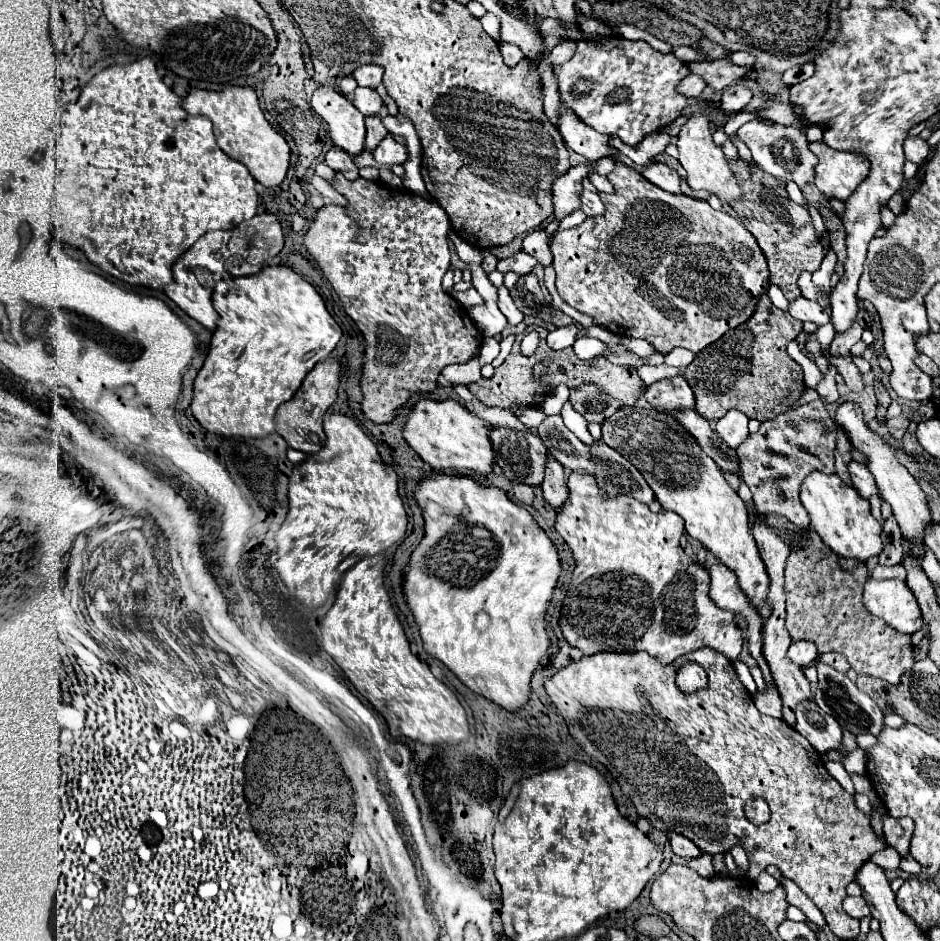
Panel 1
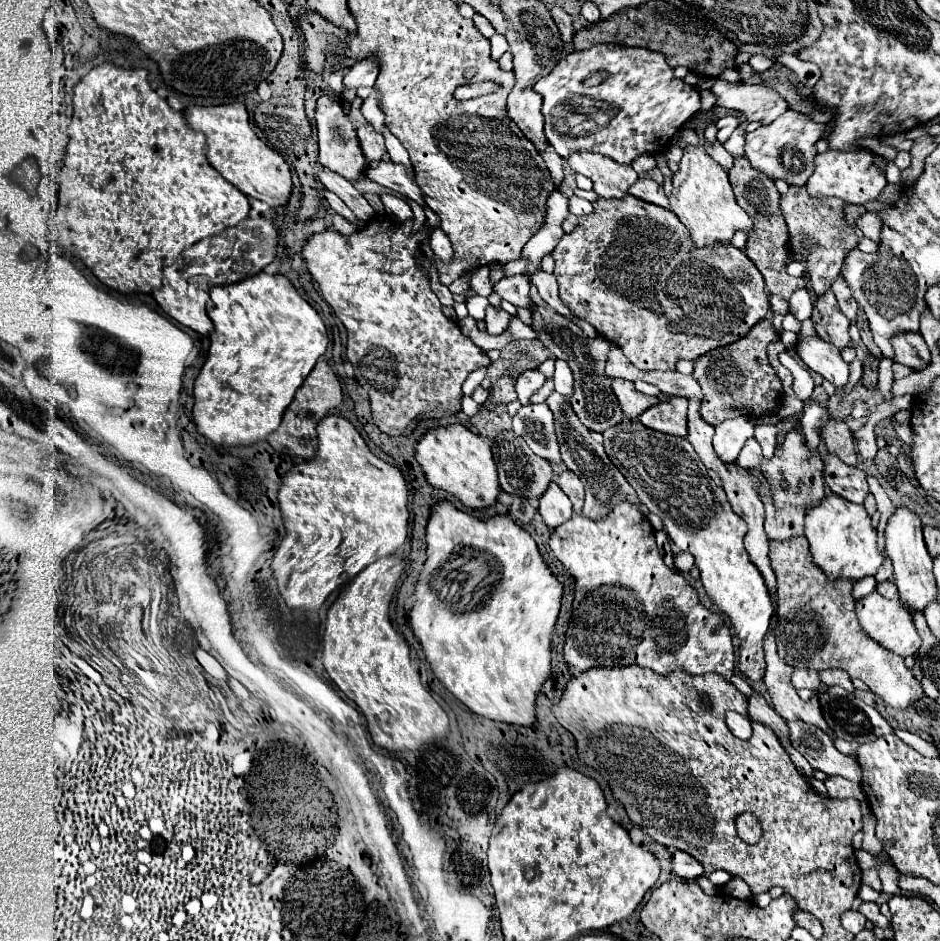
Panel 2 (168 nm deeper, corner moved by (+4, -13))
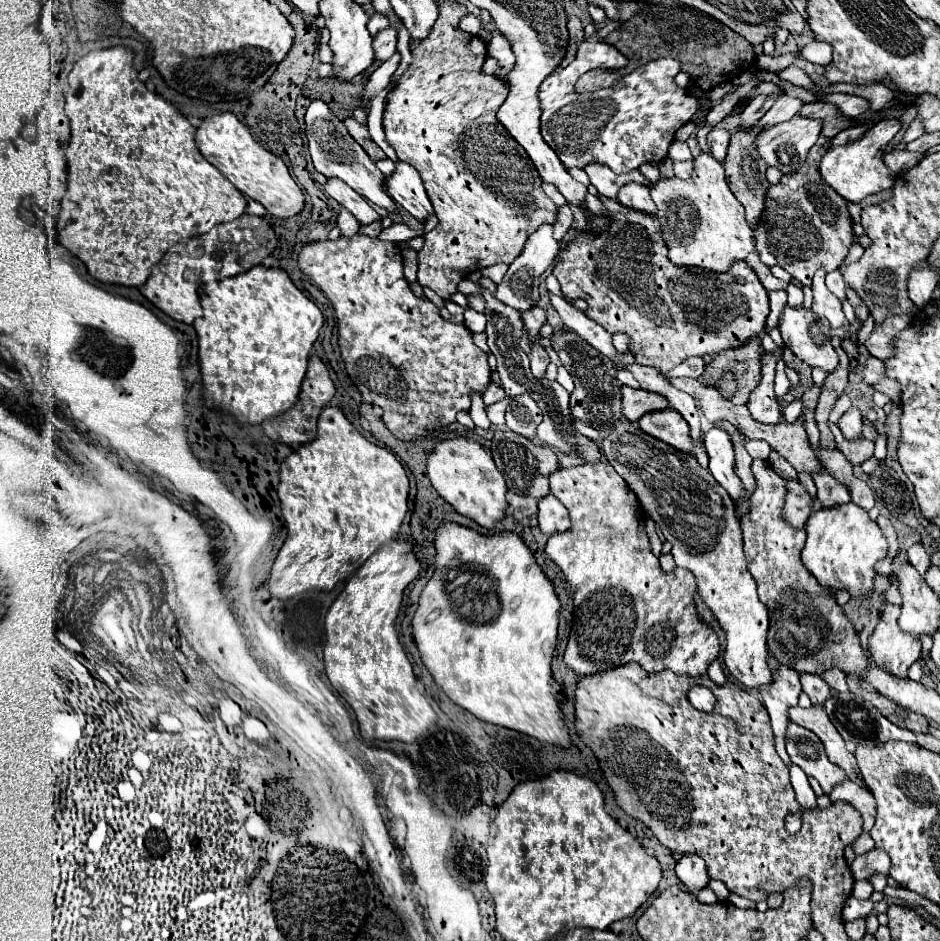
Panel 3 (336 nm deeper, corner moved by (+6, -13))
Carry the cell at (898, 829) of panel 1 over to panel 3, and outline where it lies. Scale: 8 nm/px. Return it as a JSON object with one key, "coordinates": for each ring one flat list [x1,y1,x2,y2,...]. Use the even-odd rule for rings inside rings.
{"coordinates":[[866,831,854,841,854,853,856,853,856,855,862,855,862,853,870,851,872,847,874,847,874,841,872,841,870,833,866,833]]}

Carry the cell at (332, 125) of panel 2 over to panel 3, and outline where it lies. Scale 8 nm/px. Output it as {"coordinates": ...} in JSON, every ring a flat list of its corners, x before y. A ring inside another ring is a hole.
{"coordinates":[[314,99,306,111,306,139,308,139,308,149,310,149,314,169,318,173,322,173,324,177,342,179,356,193,360,193,368,201,372,201,388,211,396,209,394,201,388,197,388,193,384,189,384,175,378,171,378,167,366,155,366,151,350,137,346,125,330,111,330,107,322,99]]}

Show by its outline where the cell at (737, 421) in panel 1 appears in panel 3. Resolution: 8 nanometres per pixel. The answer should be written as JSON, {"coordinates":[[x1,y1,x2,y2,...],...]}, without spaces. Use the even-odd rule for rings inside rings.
{"coordinates":[[712,427,704,433,704,443,710,457,710,473,730,493,730,497,738,501,744,493,744,487,734,473,734,445,730,433,720,427]]}

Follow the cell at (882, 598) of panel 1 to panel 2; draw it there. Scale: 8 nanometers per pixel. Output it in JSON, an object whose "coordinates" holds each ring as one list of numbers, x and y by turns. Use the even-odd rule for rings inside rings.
{"coordinates":[[876,591,866,595,864,599,860,599,856,603,856,615,860,619,862,629,874,639,878,641,884,649,900,655,900,657,908,657,908,655,916,655,916,651,920,649,922,641,914,629,912,623,912,615,908,613,908,609,902,609,902,605,898,605,898,601,890,601,882,595,878,595]]}

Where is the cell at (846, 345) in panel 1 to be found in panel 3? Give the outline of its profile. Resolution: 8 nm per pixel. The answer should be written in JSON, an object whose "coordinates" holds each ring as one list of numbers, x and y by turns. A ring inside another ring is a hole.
{"coordinates":[[818,269,812,281,812,291,814,291,814,303,812,303,812,311,818,317,826,317,830,321,832,329,840,329,846,325,846,317,842,313,842,303,838,297,834,297,828,287,824,285,824,277,826,271]]}

